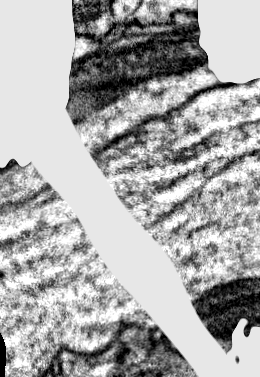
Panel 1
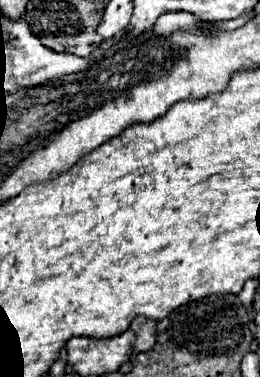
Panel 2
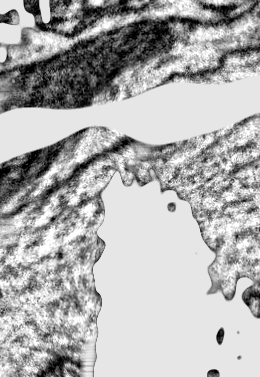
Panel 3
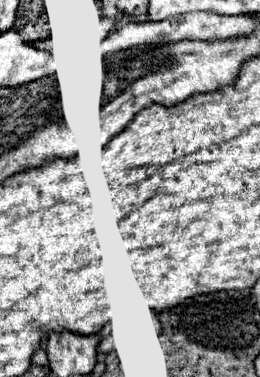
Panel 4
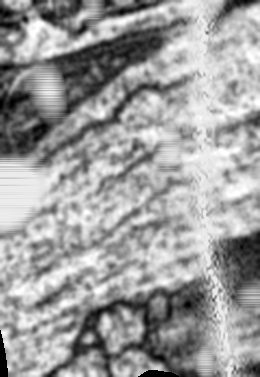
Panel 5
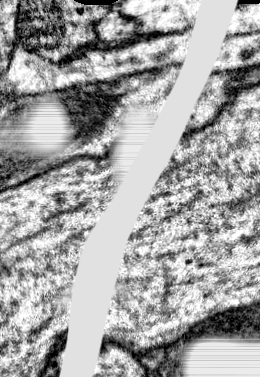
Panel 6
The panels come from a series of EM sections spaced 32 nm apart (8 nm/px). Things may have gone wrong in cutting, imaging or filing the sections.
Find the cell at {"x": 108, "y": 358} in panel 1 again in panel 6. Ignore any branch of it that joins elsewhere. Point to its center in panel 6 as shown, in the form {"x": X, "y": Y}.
{"x": 115, "y": 367}

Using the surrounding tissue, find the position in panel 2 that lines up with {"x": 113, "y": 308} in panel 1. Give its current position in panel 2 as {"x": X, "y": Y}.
{"x": 125, "y": 297}

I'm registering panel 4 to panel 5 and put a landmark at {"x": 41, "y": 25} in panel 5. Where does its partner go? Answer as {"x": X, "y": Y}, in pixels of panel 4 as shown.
{"x": 17, "y": 49}

